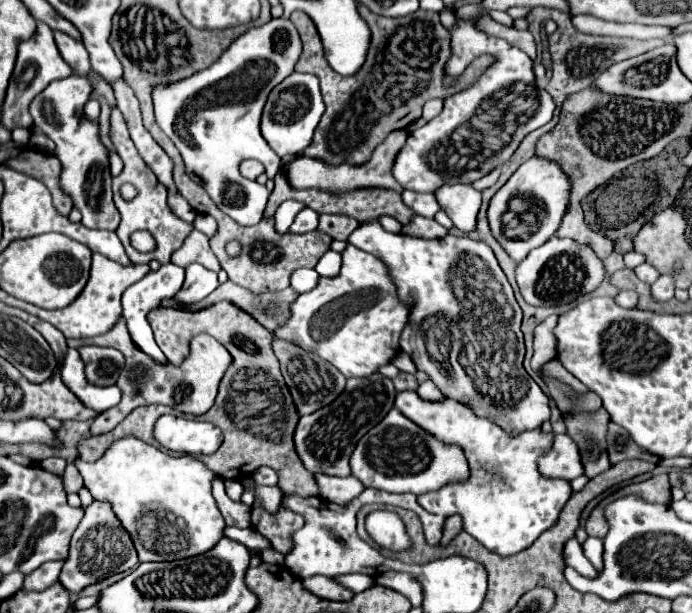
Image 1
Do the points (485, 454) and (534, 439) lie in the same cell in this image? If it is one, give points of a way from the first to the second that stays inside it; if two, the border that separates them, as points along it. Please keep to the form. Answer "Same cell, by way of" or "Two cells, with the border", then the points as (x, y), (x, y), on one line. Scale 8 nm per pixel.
Same cell, by way of (509, 447)

